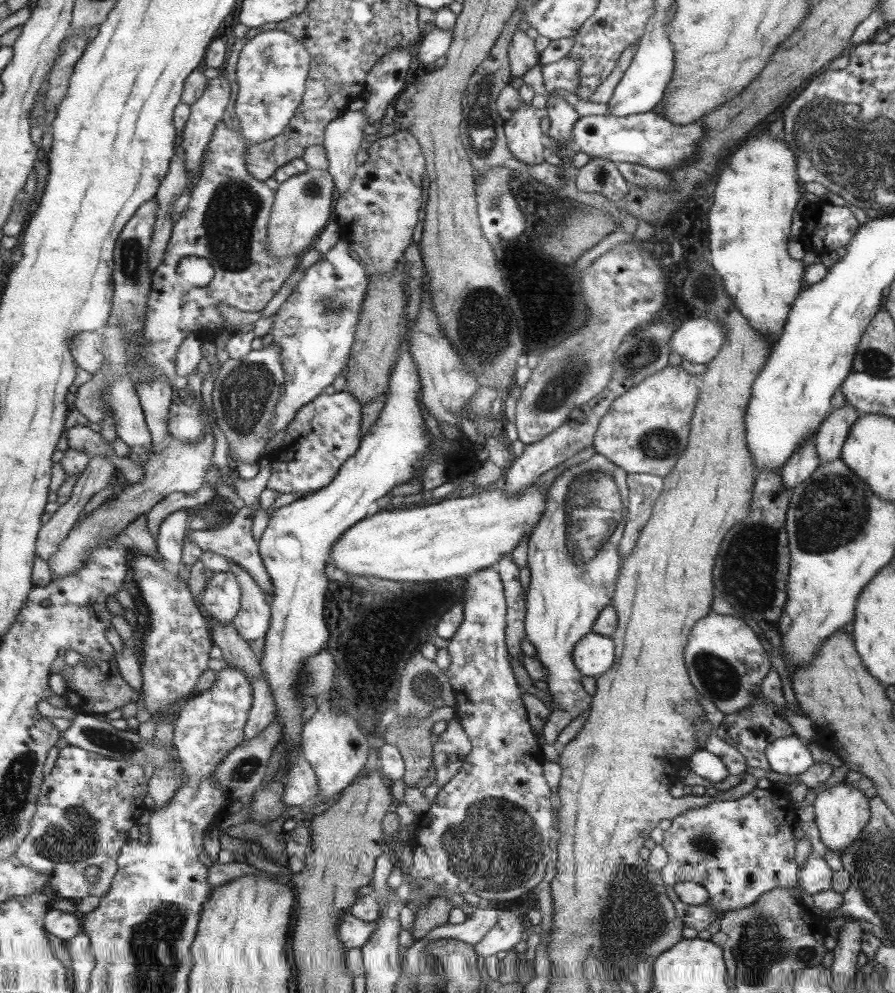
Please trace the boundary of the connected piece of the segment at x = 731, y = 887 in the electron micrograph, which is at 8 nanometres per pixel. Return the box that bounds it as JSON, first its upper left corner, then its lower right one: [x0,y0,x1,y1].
[659,784,795,932]

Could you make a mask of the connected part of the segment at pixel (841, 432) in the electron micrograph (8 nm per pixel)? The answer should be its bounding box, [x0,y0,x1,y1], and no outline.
[812,404,858,464]

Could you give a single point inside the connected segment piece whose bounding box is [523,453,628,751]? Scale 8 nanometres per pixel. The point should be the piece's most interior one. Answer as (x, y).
(573, 559)

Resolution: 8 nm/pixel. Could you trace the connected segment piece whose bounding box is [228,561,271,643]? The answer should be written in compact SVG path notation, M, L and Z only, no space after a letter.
M228 561L229 572L235 576L240 590L240 611L230 621L233 629L243 641L251 642L263 638L269 626L269 601L265 598L253 578L235 562Z

